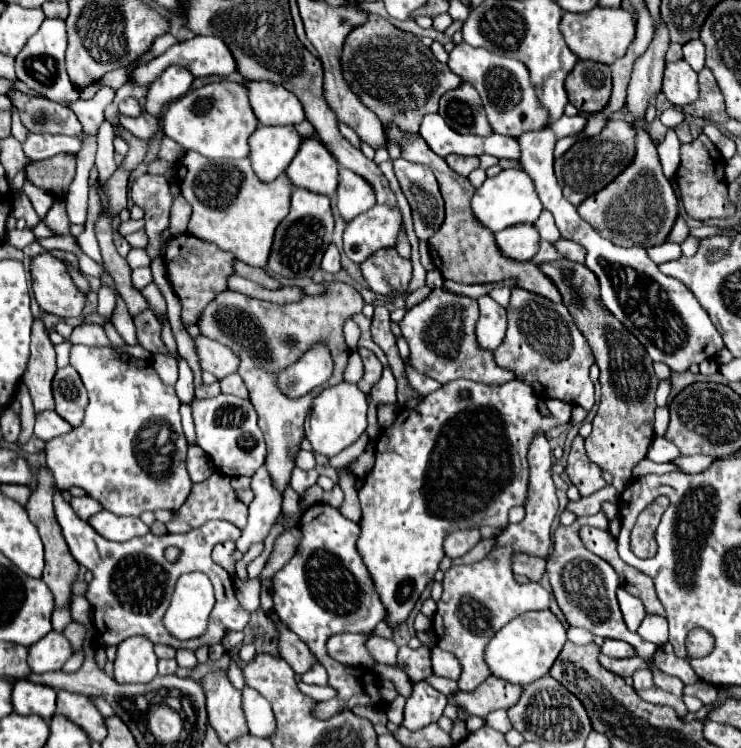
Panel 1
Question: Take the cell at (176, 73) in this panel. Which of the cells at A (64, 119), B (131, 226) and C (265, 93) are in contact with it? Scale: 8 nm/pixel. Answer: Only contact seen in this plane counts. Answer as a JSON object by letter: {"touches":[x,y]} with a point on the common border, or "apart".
{"A":"apart","B":"apart","C":"apart"}

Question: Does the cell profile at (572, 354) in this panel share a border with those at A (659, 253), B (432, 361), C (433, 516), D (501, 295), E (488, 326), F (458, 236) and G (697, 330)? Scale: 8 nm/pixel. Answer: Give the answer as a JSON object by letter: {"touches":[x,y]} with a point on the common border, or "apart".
{"A":"apart","B":{"touches":[502,366]},"C":{"touches":[528,385]},"D":{"touches":[510,297]},"E":{"touches":[506,329]},"F":{"touches":[539,294]},"G":"apart"}

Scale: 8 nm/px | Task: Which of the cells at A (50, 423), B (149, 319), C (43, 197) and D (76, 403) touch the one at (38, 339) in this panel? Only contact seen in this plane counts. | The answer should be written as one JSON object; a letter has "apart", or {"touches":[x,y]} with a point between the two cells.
{"A":{"touches":[44,410]},"B":"apart","C":"apart","D":{"touches":[51,389]}}

